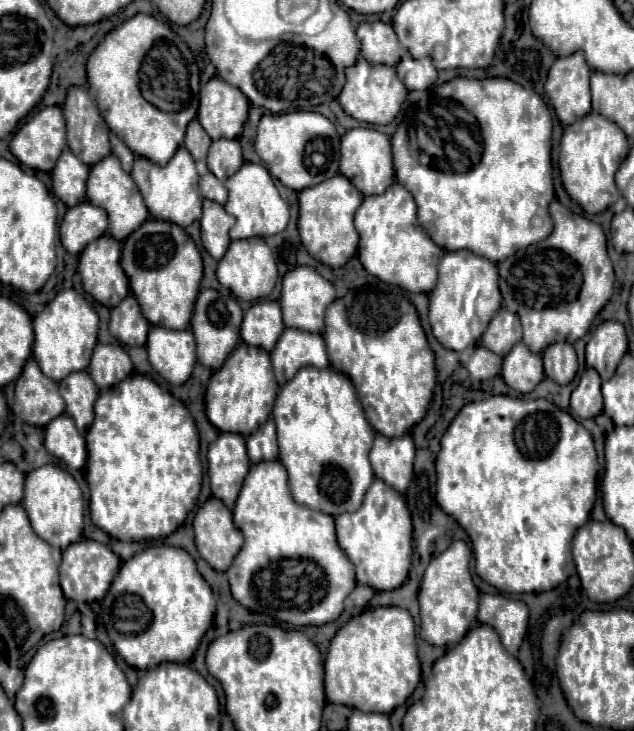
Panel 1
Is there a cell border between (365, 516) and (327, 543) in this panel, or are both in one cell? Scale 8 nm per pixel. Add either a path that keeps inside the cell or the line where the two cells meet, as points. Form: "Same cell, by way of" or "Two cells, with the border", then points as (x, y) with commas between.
Two cells, with the border (335, 517), (337, 542), (354, 564), (356, 585)

